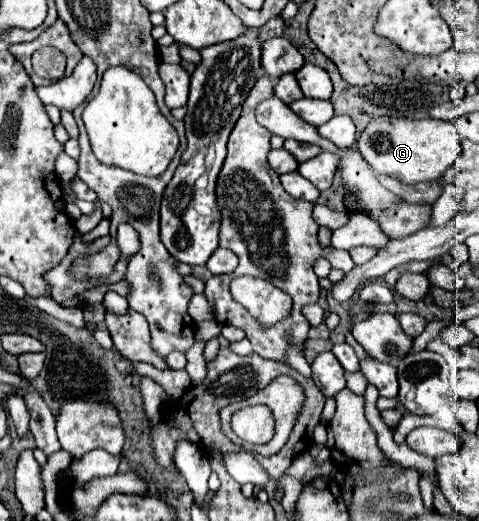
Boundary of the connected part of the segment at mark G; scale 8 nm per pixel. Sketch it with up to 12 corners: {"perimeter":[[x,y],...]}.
{"perimeter":[[374,118],[356,146],[404,184],[460,156],[452,122]]}

